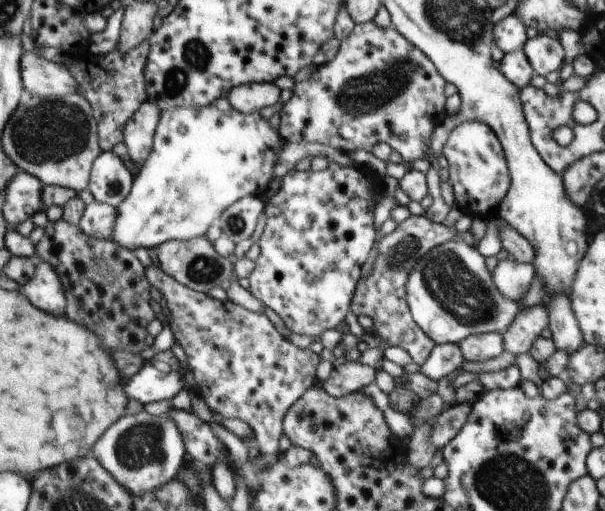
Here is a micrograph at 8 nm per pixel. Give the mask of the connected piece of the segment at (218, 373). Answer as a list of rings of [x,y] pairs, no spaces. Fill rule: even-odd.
[[[153,264],[145,269],[145,275],[150,286],[155,287],[164,296],[163,302],[167,302],[167,304],[164,304],[163,306],[170,310],[170,316],[167,317],[167,321],[169,322],[168,325],[174,334],[175,340],[182,346],[182,349],[186,353],[188,367],[190,367],[195,380],[194,389],[196,389],[196,393],[204,399],[204,402],[213,413],[220,414],[223,419],[235,418],[247,422],[253,432],[253,443],[260,449],[259,455],[262,456],[263,465],[265,467],[271,467],[276,464],[280,460],[279,454],[282,451],[279,447],[279,440],[283,437],[284,417],[287,415],[290,407],[294,405],[310,387],[316,385],[316,369],[321,361],[321,357],[314,353],[314,351],[311,351],[310,348],[300,349],[289,340],[282,337],[276,330],[276,327],[272,324],[272,321],[262,312],[253,313],[240,305],[235,305],[228,299],[221,301],[212,296],[204,295],[204,293],[193,291],[192,289],[177,283],[172,277],[163,273],[162,269],[155,267]]]

